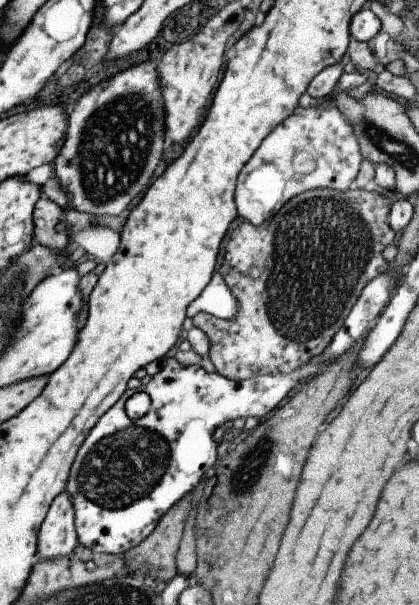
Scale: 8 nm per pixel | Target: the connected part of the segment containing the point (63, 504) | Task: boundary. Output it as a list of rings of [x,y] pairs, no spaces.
[[[64,491],[50,502],[48,511],[40,524],[35,558],[38,561],[69,556],[77,545],[72,504]]]

